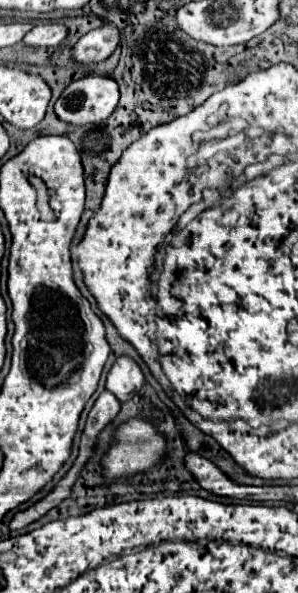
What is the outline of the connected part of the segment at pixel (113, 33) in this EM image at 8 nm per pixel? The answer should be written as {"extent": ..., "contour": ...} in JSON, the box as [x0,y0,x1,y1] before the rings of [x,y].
{"extent":[71,24,119,64],"contour":[[[103,24],[87,32],[79,42],[71,48],[73,62],[79,64],[99,64],[107,60],[119,44],[119,30],[113,24]]]}

